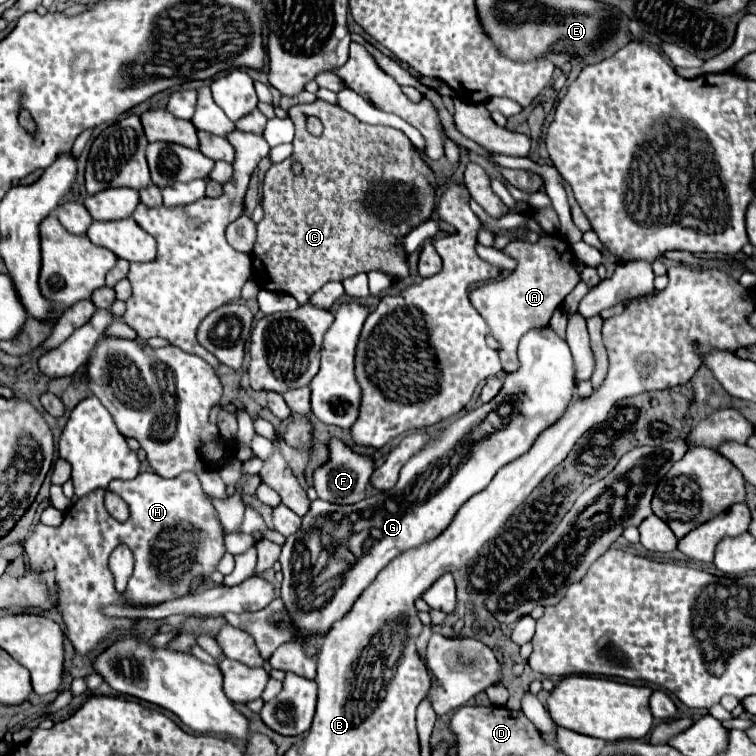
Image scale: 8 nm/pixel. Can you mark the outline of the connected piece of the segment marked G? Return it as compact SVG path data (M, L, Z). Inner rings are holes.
M547 324L543 328L533 328L529 330L521 342L519 342L519 348L517 348L517 356L519 356L519 368L515 372L507 372L505 374L505 380L503 380L503 388L501 392L489 402L489 404L483 404L479 406L477 410L493 410L497 404L501 404L503 400L515 400L517 408L519 408L519 414L513 416L513 420L505 426L505 430L497 430L489 436L485 436L483 440L477 440L477 442L471 442L471 430L475 424L481 424L483 416L477 418L477 412L475 416L469 416L469 412L451 422L445 430L441 430L441 434L435 438L435 444L431 444L431 448L425 448L423 452L419 452L419 456L413 456L401 470L399 474L399 482L395 484L393 488L393 494L389 492L389 496L371 496L367 498L365 502L357 502L357 504L351 504L351 506L339 506L339 504L329 504L329 502L323 502L323 500L315 500L311 502L311 508L309 512L303 516L303 524L301 528L287 536L283 548L281 548L281 556L279 556L279 562L283 566L283 584L281 584L281 600L285 604L285 610L287 610L287 616L291 618L291 624L295 626L295 638L291 642L285 642L281 644L273 654L271 658L267 660L271 664L271 668L277 668L277 670L283 670L283 672L295 672L303 678L315 678L315 664L317 664L317 656L311 656L307 654L307 642L311 638L325 638L325 634L331 630L331 626L341 620L349 610L351 606L355 604L355 600L361 596L361 592L377 578L377 574L399 554L407 552L407 550L413 550L421 544L427 544L431 540L435 540L449 524L451 520L455 518L457 510L477 492L481 492L483 488L487 488L487 484L491 482L491 478L509 462L513 462L515 458L523 456L525 452L529 452L529 448L533 446L533 442L539 438L541 432L545 432L547 428L551 428L561 416L563 412L567 410L567 406L571 404L573 400L573 394L575 394L575 364L573 364L573 358L571 358L571 350L567 346L565 340L561 340L561 336ZM445 470L451 470L447 476L445 476ZM331 514L339 514L339 516L351 516L351 536L355 540L355 544L351 546L351 566L347 566L341 574L333 574L333 576L327 576L327 568L323 572L317 572L317 566L315 566L315 560L303 560L303 554L307 552L307 540L311 538L311 532L317 530L317 522L325 516L331 516Z

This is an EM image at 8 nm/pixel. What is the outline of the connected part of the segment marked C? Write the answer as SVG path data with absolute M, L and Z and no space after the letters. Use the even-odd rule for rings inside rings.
M315 100L313 104L297 104L297 106L293 106L289 110L289 118L295 124L293 154L291 154L291 158L287 158L287 160L279 162L279 164L273 164L267 170L267 174L265 174L265 180L263 180L263 208L265 208L265 216L257 224L257 242L255 242L255 248L253 248L253 254L263 262L269 280L277 286L277 290L287 292L301 306L305 306L309 302L311 294L315 294L323 284L333 282L333 280L345 280L345 278L355 276L359 272L379 270L379 272L385 272L387 276L393 276L393 278L407 278L409 276L409 260L407 260L407 254L401 248L401 240L415 226L419 226L419 224L423 224L423 222L427 222L431 218L431 214L435 210L435 204L437 204L437 194L435 194L437 192L437 184L435 184L437 176L435 176L435 172L419 156L419 152L415 150L415 146L411 144L411 140L401 130L389 128L389 126L371 126L371 124L365 124L365 122L357 120L353 114L345 112L343 108L339 108L335 104L329 104L329 102L323 102L323 100ZM307 116L317 116L323 122L323 134L321 136L311 136L307 132L307 128L305 128ZM293 162L301 162L303 164L303 172L301 174L293 174L291 172L291 164Z

